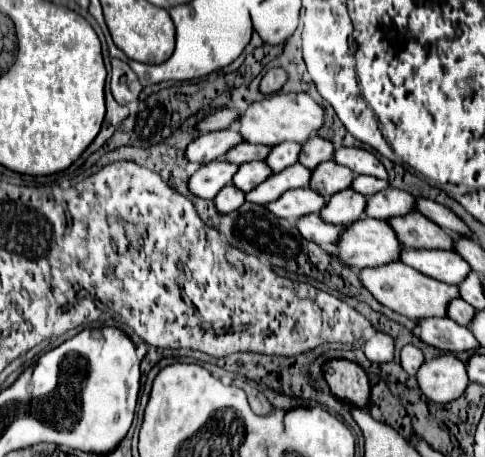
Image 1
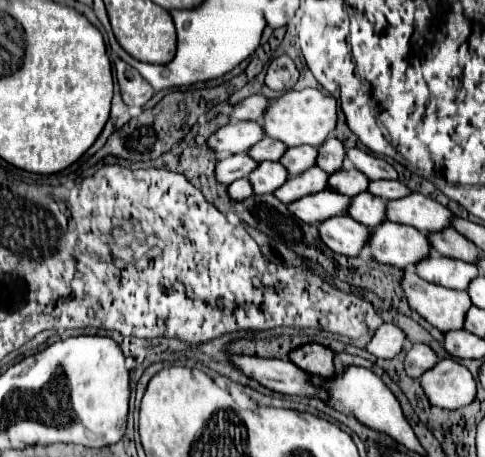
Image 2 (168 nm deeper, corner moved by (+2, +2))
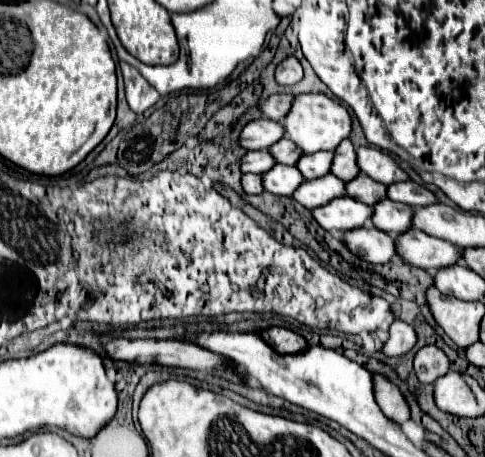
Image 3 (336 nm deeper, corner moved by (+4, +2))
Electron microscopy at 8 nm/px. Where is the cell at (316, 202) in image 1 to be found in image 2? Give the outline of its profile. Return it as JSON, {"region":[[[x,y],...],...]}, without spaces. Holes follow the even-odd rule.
{"region":[[[325,190],[317,196],[307,196],[305,200],[297,200],[289,204],[289,210],[303,222],[321,224],[333,216],[349,214],[349,206],[351,206],[349,196],[341,196],[339,192]]]}

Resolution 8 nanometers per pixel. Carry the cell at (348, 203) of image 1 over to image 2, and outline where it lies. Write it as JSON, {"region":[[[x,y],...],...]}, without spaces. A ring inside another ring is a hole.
{"region":[[[363,192],[353,198],[353,208],[349,208],[349,216],[359,220],[361,224],[375,228],[387,220],[387,202],[371,192]]]}

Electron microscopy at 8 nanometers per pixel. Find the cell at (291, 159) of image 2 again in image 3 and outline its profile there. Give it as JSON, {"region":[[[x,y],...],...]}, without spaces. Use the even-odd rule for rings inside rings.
{"region":[[[333,152],[303,154],[303,160],[299,160],[299,164],[295,164],[295,166],[303,174],[303,178],[311,180],[311,178],[319,178],[319,176],[327,174],[329,166],[331,166],[331,160],[333,160]]]}

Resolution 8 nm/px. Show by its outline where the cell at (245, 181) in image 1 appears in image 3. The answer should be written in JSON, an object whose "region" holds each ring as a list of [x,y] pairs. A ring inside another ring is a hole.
{"region":[[[275,164],[269,172],[261,174],[263,188],[275,196],[291,196],[295,188],[303,182],[301,172],[295,166],[285,166],[285,164]]]}

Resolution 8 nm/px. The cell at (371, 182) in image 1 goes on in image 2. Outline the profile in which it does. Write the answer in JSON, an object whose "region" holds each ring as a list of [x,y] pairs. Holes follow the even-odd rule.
{"region":[[[381,180],[381,182],[371,182],[369,184],[369,192],[375,196],[381,196],[385,200],[397,200],[397,198],[405,198],[411,194],[411,190],[401,184],[399,180]]]}

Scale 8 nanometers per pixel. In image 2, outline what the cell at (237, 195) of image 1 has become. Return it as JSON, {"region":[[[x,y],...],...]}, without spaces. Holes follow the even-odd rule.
{"region":[[[241,178],[241,180],[235,180],[233,184],[229,184],[229,196],[233,196],[233,200],[237,200],[237,202],[249,198],[251,194],[253,194],[253,186],[247,178]]]}

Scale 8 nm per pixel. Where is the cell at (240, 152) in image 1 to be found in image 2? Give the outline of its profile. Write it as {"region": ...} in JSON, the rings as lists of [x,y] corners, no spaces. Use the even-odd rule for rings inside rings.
{"region":[[[265,136],[261,142],[257,142],[257,144],[249,150],[249,154],[255,156],[257,162],[263,162],[263,160],[279,160],[279,158],[285,154],[285,150],[287,150],[287,146],[285,146],[283,142]]]}

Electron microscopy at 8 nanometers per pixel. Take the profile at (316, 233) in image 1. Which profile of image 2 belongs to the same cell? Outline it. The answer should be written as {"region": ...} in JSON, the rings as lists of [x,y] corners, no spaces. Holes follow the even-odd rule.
{"region":[[[337,216],[333,220],[325,220],[325,224],[319,224],[319,232],[321,240],[325,240],[325,244],[333,252],[349,258],[359,256],[359,252],[369,244],[371,238],[371,230],[353,220],[351,216]]]}

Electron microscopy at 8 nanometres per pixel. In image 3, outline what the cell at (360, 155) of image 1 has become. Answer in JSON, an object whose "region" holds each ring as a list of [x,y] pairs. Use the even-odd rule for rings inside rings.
{"region":[[[357,148],[357,164],[363,174],[387,186],[393,182],[407,180],[407,174],[395,164],[395,160],[377,148]]]}

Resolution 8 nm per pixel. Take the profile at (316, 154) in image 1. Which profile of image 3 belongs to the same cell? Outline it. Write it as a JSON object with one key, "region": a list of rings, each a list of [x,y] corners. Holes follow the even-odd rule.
{"region":[[[343,140],[343,144],[339,144],[339,148],[335,150],[335,160],[331,164],[331,172],[345,182],[353,180],[359,174],[359,168],[355,162],[355,148],[349,140]]]}

